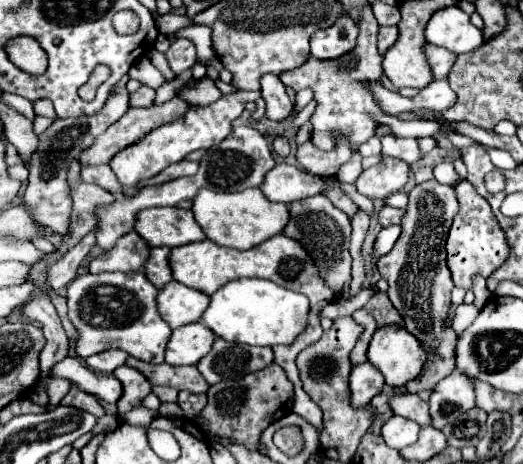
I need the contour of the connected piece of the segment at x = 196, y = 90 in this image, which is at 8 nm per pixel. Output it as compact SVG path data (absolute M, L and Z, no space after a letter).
M204 77L202 81L200 80L191 87L184 87L178 95L180 95L180 99L188 101L190 105L210 105L217 100L217 92L214 89L209 88L209 82Z

